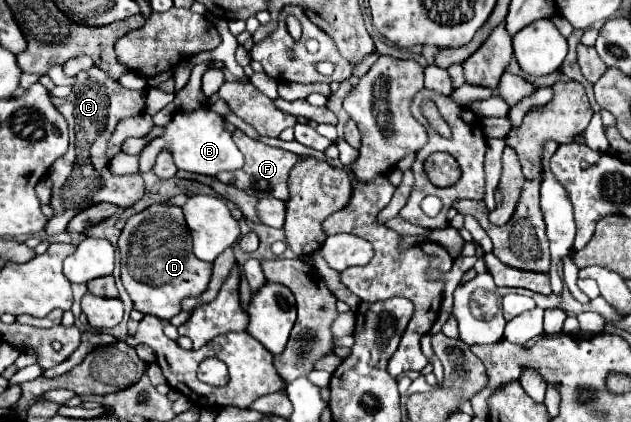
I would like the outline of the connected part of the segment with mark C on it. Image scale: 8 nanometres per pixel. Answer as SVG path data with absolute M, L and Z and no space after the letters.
M91 68L87 72L77 74L77 82L73 92L67 98L51 96L55 108L65 114L69 124L69 150L53 162L49 168L49 178L53 182L49 206L53 216L47 220L45 234L55 236L65 232L69 220L81 210L95 206L99 202L111 202L119 208L129 208L137 200L143 198L145 186L141 174L125 174L117 176L109 168L107 160L107 144L119 120L129 116L139 116L145 110L145 92L143 90L127 90L117 80L111 80L103 70Z

